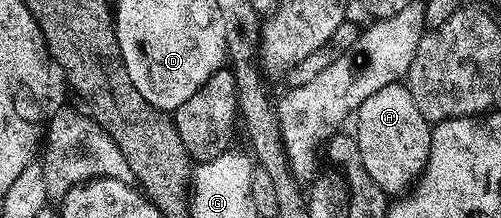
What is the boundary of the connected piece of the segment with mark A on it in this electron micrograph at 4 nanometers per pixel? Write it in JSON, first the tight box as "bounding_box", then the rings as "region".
{"bounding_box":[354,83,432,197],"region":[[[391,83],[386,89],[378,89],[374,97],[362,101],[354,113],[355,119],[356,148],[366,173],[370,173],[372,180],[389,197],[407,192],[404,190],[408,186],[411,188],[424,174],[432,144],[432,127],[422,113],[418,113],[418,105],[414,105],[414,97],[407,86]]]}

